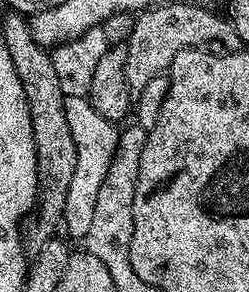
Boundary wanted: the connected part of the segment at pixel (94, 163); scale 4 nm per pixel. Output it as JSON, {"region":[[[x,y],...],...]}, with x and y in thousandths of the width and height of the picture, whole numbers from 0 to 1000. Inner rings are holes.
{"region":[[[265,332],[257,401],[273,401],[273,442],[289,442],[289,483],[305,483],[305,579],[289,592],[249,757],[257,791],[269,791],[261,801],[285,822],[329,825],[341,822],[353,784],[369,784],[373,709],[386,702],[390,664],[402,661],[406,623],[418,620],[450,538],[462,531],[478,438],[454,411],[406,401],[345,332]]]}

